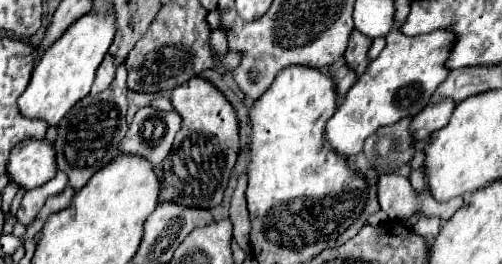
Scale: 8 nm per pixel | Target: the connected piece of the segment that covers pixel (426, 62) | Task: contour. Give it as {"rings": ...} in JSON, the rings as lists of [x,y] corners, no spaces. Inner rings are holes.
{"rings":[[[398,29],[386,37],[386,47],[378,59],[370,61],[364,75],[350,87],[344,103],[336,109],[332,119],[326,123],[324,139],[332,149],[344,157],[354,157],[364,149],[366,137],[376,129],[392,125],[402,117],[418,115],[430,101],[436,87],[448,77],[444,61],[454,45],[454,35],[446,29],[432,31],[428,35],[406,37]]]}

